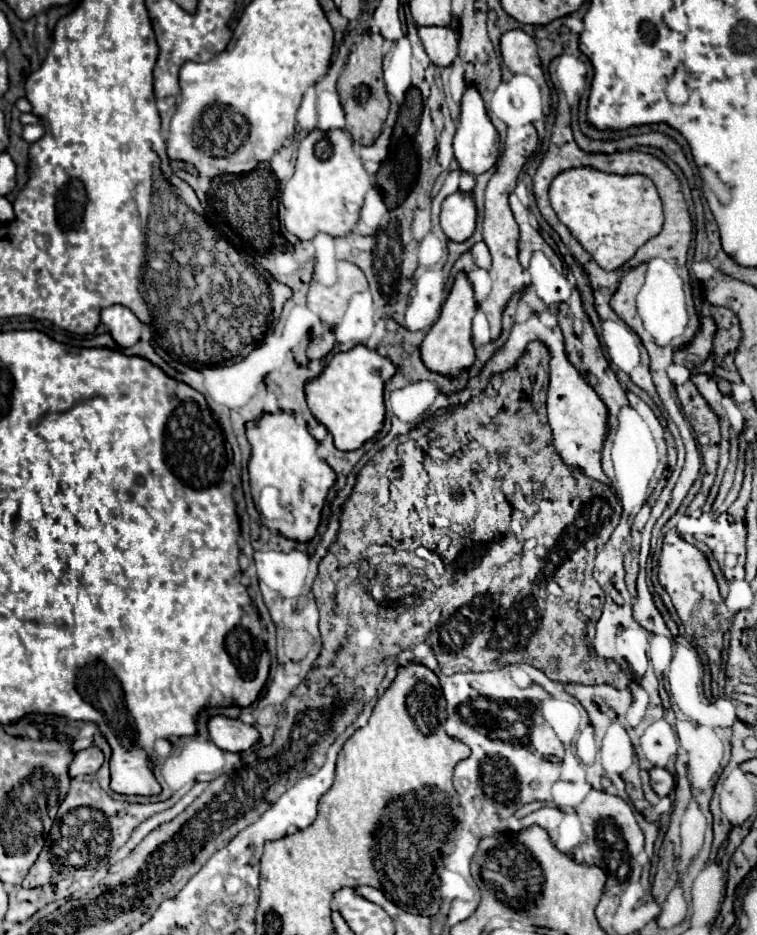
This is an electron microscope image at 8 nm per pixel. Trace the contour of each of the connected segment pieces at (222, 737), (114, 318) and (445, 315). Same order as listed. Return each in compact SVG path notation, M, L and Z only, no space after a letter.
M216 715L208 721L210 739L224 751L244 753L260 743L260 733L252 725L244 725L238 719L228 719L224 715Z
M112 305L102 311L102 323L118 347L132 347L140 339L142 321L124 305Z
M458 273L446 303L442 305L442 315L432 325L432 329L426 333L426 337L422 341L422 347L420 347L422 361L424 361L428 371L458 377L460 373L464 373L466 369L470 369L474 365L476 355L474 355L472 335L470 335L474 313L476 313L476 301L474 301L472 285L470 285L470 281L464 273Z

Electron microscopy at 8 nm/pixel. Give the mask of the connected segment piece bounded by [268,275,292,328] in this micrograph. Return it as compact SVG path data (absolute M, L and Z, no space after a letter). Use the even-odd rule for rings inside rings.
M270 275L269 287L272 291L272 328L275 327L279 321L280 315L283 310L284 303L292 297L292 289L286 287L286 285L275 281Z

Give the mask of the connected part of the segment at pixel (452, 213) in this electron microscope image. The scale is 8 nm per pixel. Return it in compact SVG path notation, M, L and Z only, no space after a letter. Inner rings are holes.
M452 193L442 203L440 227L450 241L466 241L472 237L476 227L476 205L474 199L466 193Z

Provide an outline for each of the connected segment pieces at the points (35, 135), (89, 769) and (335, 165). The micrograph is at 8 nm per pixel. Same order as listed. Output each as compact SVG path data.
M26 125L26 127L24 127L24 131L22 131L22 139L24 139L24 141L28 141L28 143L38 141L42 135L44 135L42 125Z
M88 747L74 755L72 765L68 767L68 775L70 775L70 779L80 777L80 775L94 775L102 763L104 763L102 751L96 747Z
M310 131L300 141L296 173L282 189L282 203L286 207L283 226L300 239L314 239L318 231L342 237L358 223L364 195L370 187L374 183L354 153L352 139L346 131Z

